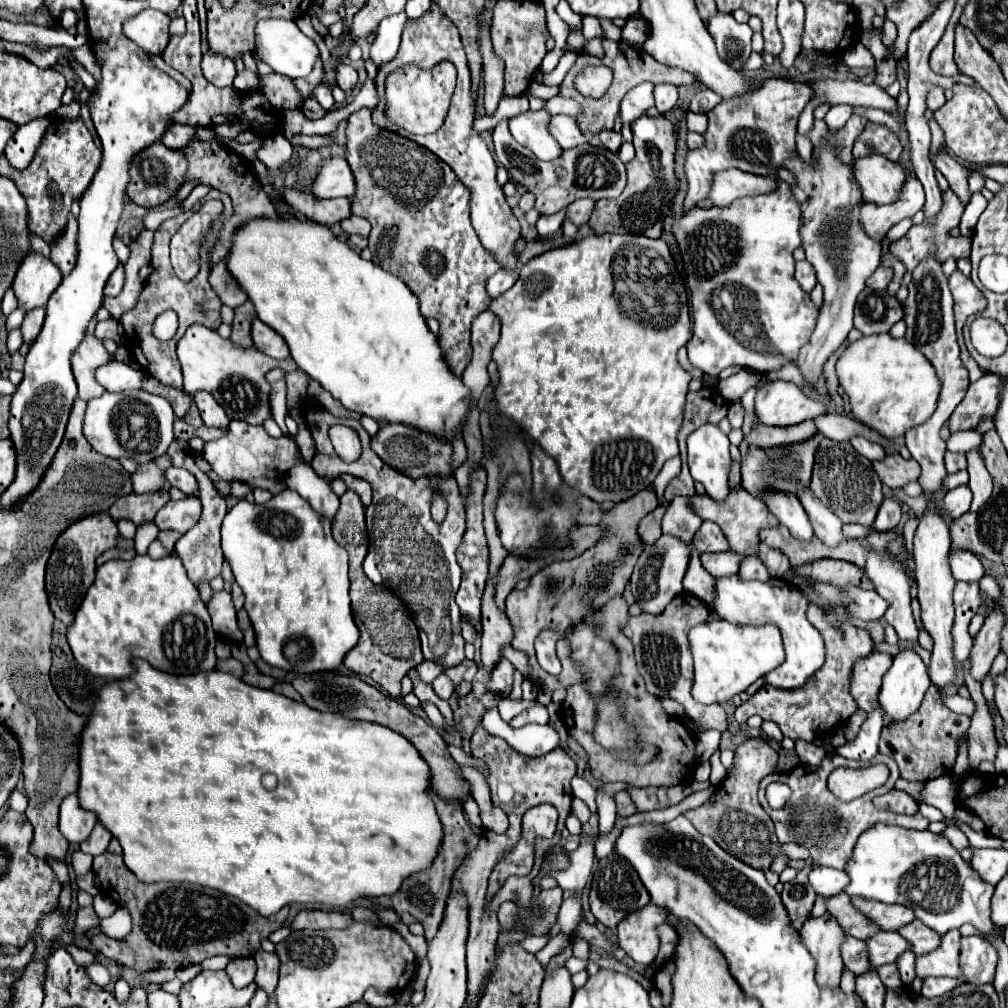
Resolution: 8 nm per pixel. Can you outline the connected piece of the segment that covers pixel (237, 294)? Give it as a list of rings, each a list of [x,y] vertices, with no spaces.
[[[223,258],[221,262],[217,262],[217,264],[211,268],[209,284],[211,284],[211,288],[217,292],[217,296],[221,298],[221,302],[223,302],[225,306],[237,308],[239,304],[243,304],[243,302],[247,300],[245,290],[237,284],[237,280],[235,280],[235,278],[231,276],[231,272],[227,270],[227,258]]]

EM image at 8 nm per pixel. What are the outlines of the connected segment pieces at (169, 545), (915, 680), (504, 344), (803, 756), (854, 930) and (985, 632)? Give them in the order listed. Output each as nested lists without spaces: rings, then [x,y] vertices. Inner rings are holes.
[[[163,530],[163,532],[159,532],[159,542],[169,550],[169,552],[173,552],[173,546],[175,546],[175,542],[181,538],[181,534],[179,532],[175,532],[175,530]]]
[[[901,650],[893,658],[893,666],[883,678],[883,688],[879,694],[881,708],[887,720],[899,722],[913,714],[931,686],[927,666],[921,656],[913,650]]]
[[[603,234],[603,236],[587,236],[581,240],[575,240],[567,246],[543,252],[523,264],[519,282],[511,290],[507,290],[501,298],[493,300],[489,310],[501,316],[501,338],[493,348],[493,360],[499,366],[499,372],[503,372],[503,384],[499,380],[495,402],[497,410],[511,420],[515,420],[533,440],[541,444],[541,448],[553,456],[559,464],[559,472],[563,482],[577,488],[581,494],[589,496],[595,502],[623,502],[635,496],[637,492],[649,488],[659,474],[665,460],[679,454],[677,446],[677,434],[683,424],[683,412],[685,412],[685,396],[689,392],[691,374],[681,368],[677,362],[677,350],[685,346],[691,338],[691,320],[689,320],[689,306],[687,306],[687,292],[681,290],[681,272],[675,266],[675,260],[669,252],[669,246],[665,240],[653,240],[636,234]],[[611,280],[615,282],[617,300],[611,300]],[[591,300],[593,300],[593,312],[597,312],[595,322],[591,318]]]
[[[805,740],[795,742],[795,752],[797,752],[801,764],[809,764],[809,766],[819,766],[827,754],[823,748],[815,746],[813,742],[805,742]]]
[[[845,892],[837,894],[837,898],[829,898],[827,900],[827,912],[833,914],[841,922],[843,930],[847,934],[851,934],[853,938],[869,940],[871,936],[881,932],[881,928],[873,920],[869,920],[863,912],[859,912],[851,904],[851,900],[849,900],[849,896]]]
[[[995,608],[993,614],[987,616],[983,628],[973,640],[973,650],[969,654],[971,658],[971,674],[979,682],[987,676],[995,656],[1001,650],[1001,630],[1005,624],[1005,612],[1001,608]]]

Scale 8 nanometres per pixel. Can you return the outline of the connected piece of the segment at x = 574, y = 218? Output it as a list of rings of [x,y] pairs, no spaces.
[[[583,198],[583,200],[575,200],[569,208],[567,208],[567,216],[571,218],[571,222],[575,226],[581,226],[589,220],[591,212],[593,212],[593,206],[595,206],[595,200],[591,198]]]

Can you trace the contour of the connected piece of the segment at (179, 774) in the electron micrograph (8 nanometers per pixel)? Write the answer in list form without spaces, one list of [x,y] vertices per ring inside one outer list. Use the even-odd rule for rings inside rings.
[[[133,660],[133,666],[133,676],[108,682],[99,692],[93,714],[83,730],[79,802],[85,810],[93,810],[101,824],[121,842],[125,864],[141,882],[191,882],[215,888],[243,900],[255,912],[271,916],[287,904],[325,904],[345,908],[359,898],[391,896],[401,888],[405,878],[423,872],[433,864],[437,850],[443,844],[443,828],[429,796],[431,772],[417,748],[401,734],[381,724],[313,710],[305,702],[295,702],[273,690],[249,686],[227,672],[209,670],[205,674],[173,676],[155,670],[145,660]],[[267,772],[277,776],[277,786],[273,790],[265,790],[261,784],[261,778]]]

